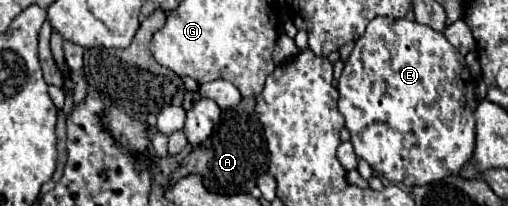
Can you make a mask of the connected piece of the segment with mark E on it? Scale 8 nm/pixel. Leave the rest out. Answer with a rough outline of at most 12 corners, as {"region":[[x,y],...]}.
{"region":[[373,18],[339,78],[393,184],[461,174],[475,80],[443,36]]}

